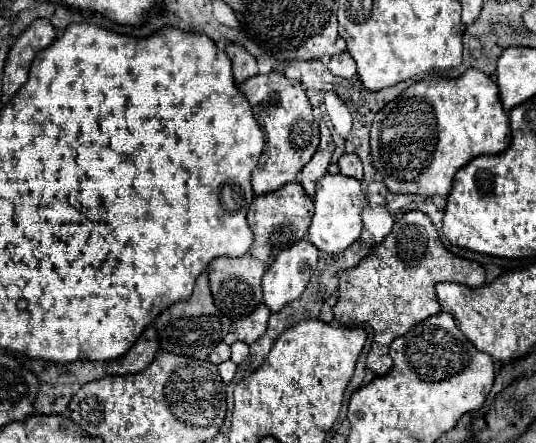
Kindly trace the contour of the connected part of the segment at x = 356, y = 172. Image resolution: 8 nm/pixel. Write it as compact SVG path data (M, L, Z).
M345 153L339 161L339 171L349 175L349 177L355 177L355 179L363 179L363 167L361 167L361 159L355 155L355 153Z

